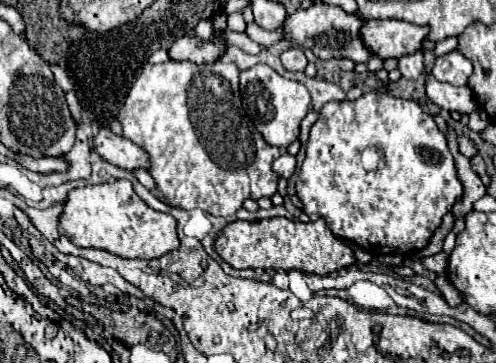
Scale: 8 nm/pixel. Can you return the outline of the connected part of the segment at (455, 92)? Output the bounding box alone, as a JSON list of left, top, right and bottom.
[426,74,478,114]

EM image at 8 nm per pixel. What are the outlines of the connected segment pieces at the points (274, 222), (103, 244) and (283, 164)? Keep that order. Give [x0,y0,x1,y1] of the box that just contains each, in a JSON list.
[[214,218,356,276],[60,180,180,258],[272,152,296,178]]

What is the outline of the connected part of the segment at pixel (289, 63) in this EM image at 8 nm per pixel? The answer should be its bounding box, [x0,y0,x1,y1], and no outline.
[282,48,306,72]

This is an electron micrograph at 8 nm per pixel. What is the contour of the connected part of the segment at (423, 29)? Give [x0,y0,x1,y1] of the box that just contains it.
[360,20,430,58]

